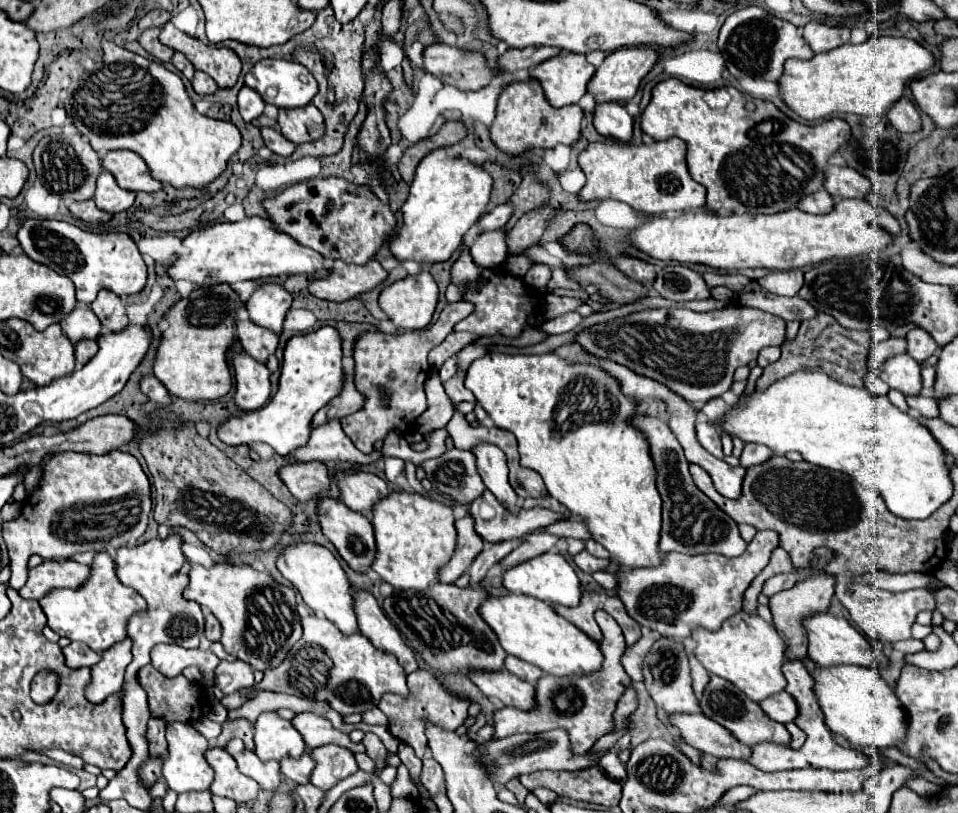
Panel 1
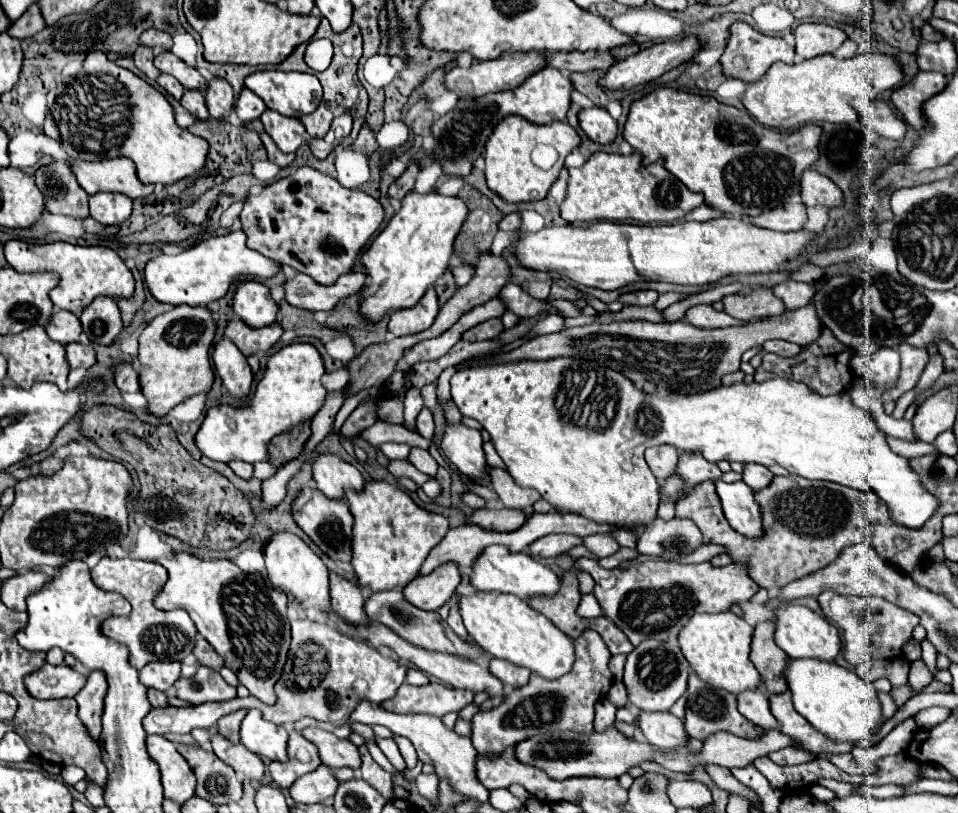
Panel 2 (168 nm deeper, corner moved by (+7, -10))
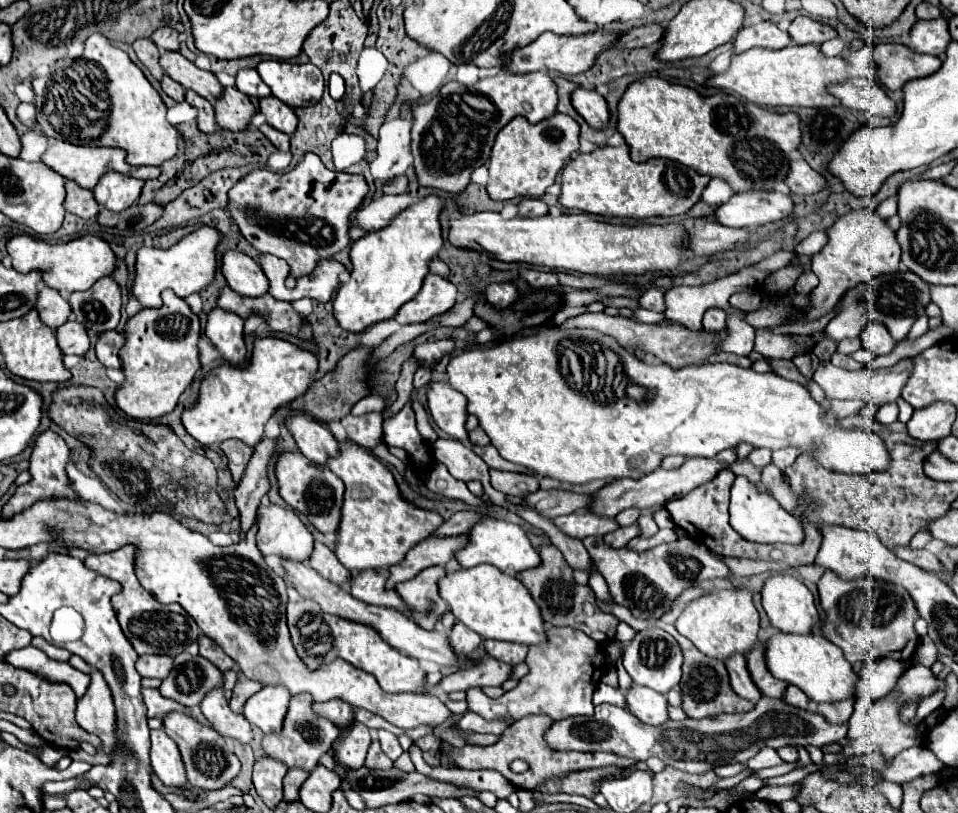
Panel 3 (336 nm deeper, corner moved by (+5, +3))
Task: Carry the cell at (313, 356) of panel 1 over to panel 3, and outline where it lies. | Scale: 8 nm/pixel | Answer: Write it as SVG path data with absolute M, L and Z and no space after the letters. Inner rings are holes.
M256 337L248 365L240 367L224 363L210 371L214 375L204 375L196 403L182 413L182 425L202 445L240 439L254 447L274 411L306 393L312 383L310 377L316 373L316 369L318 361L310 351L300 351L296 345L284 339Z

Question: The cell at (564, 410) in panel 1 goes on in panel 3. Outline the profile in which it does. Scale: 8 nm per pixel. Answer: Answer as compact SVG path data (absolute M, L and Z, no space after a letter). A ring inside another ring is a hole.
M540 327L534 335L528 335L528 337L512 337L508 341L502 341L498 345L492 345L492 347L486 347L486 349L468 349L460 355L454 355L446 367L448 371L448 383L464 393L464 397L468 399L468 413L470 415L476 415L478 417L478 423L480 427L484 429L484 433L490 437L492 445L500 451L500 455L512 463L518 463L518 465L524 465L528 469L532 469L534 473L542 475L542 477L552 477L552 479L558 479L558 481L566 481L566 483L588 483L588 481L594 481L594 479L622 479L622 477L632 477L632 479L638 479L654 469L660 467L662 459L666 455L672 455L672 453L680 453L680 455L686 455L686 457L714 457L718 455L720 451L724 449L730 449L730 447L736 447L740 445L742 441L754 445L754 447L768 447L768 449L782 449L782 447L800 447L804 453L810 453L814 451L816 459L820 461L822 467L830 469L830 471L840 471L840 473L874 473L874 471L884 471L890 463L890 455L886 451L886 445L884 441L880 441L880 437L876 435L870 435L870 433L864 433L860 429L840 429L836 427L836 421L830 421L826 419L826 409L822 405L818 405L810 393L800 385L800 383L794 383L794 381L788 381L788 379L782 379L780 375L776 373L756 373L754 369L742 369L738 365L730 365L730 363L704 363L704 365L696 365L696 367L680 367L680 369L672 369L668 367L666 363L658 363L658 365L652 365L652 363L646 363L642 359L638 359L636 355L628 353L624 347L620 347L612 337L608 335L600 335L598 331L588 331L588 329L558 329L558 327ZM564 339L590 339L590 345L588 347L576 347L580 353L580 365L578 369L572 369L570 363L564 363L560 353L566 353L566 349L562 347L562 341ZM628 387L642 387L644 389L644 397L630 397L628 395Z

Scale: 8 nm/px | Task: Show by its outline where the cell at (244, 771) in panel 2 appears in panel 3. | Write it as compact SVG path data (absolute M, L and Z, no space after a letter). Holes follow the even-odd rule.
M216 687L216 691L208 691L208 695L200 701L200 709L222 737L232 737L240 743L252 741L250 723L244 719L244 715L238 715L228 707L228 701L220 687Z

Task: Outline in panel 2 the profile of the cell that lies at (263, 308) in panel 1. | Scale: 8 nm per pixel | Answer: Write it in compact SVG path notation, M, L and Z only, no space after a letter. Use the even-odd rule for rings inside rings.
M246 280L236 288L234 312L252 328L264 328L264 324L272 324L276 320L278 304L262 282Z

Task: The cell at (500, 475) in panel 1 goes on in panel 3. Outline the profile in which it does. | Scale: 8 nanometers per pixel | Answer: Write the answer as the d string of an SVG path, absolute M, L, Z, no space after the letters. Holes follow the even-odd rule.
M430 381L426 389L428 397L428 409L436 425L446 431L450 437L458 439L462 445L470 447L468 431L466 431L466 397L454 387L450 387L448 381Z

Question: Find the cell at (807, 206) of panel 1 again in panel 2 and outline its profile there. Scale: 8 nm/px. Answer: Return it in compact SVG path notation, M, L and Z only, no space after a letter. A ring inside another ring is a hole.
M788 202L784 206L778 206L774 210L768 210L752 218L752 224L770 230L790 232L790 230L800 230L806 224L806 220L808 220L806 206L802 202Z

